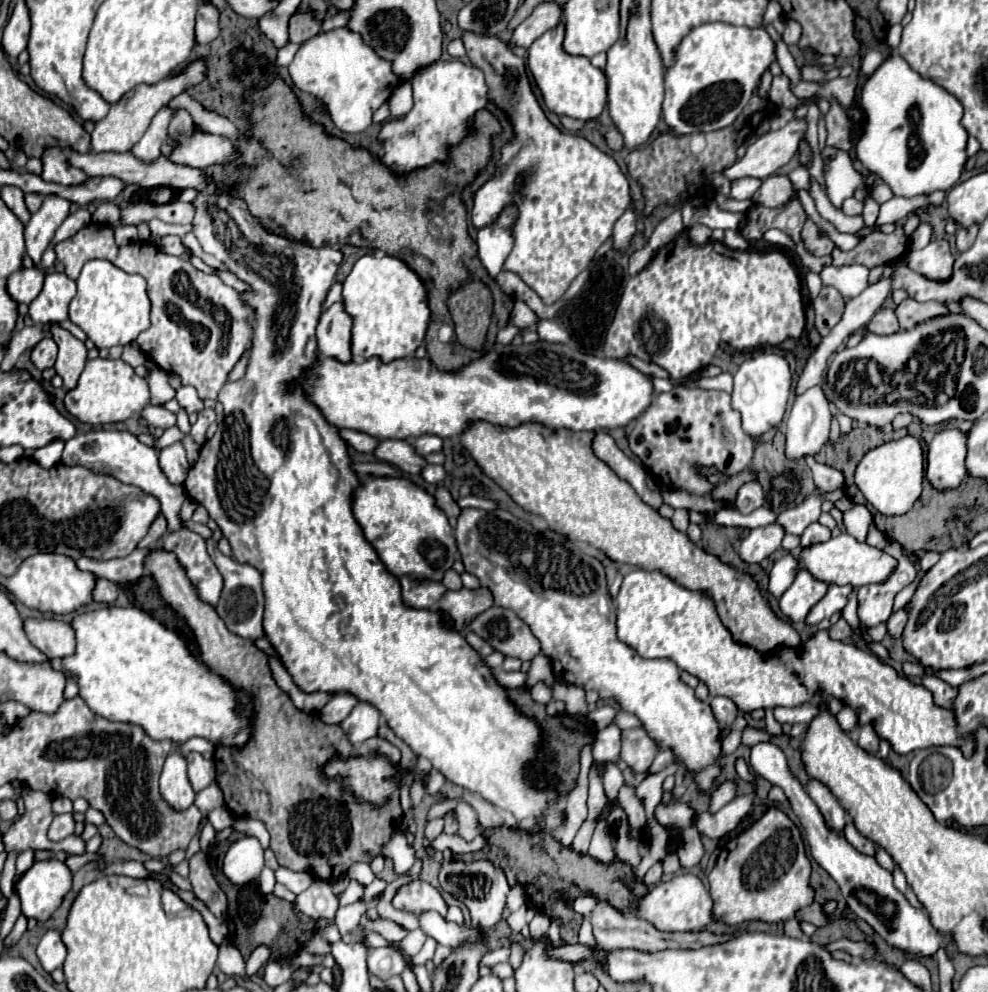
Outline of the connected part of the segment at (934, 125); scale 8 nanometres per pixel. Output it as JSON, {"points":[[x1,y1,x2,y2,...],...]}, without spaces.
{"points":[[889,56,863,84,861,88,861,110,865,114,863,128,855,142,857,160,871,172,877,174,895,196,913,198,919,194,931,194,935,190,947,192,959,182,961,170,967,162,967,130,961,124,963,106,945,88,933,80,921,78,913,72,901,56]]}

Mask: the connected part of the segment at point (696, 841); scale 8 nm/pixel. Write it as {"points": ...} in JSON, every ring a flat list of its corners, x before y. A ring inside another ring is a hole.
{"points":[[695,826,683,828,683,832,675,832,675,836,681,838,681,846,677,850,681,866,687,868,687,870,697,866,701,862,701,858,703,858,703,844,701,844,697,828]]}

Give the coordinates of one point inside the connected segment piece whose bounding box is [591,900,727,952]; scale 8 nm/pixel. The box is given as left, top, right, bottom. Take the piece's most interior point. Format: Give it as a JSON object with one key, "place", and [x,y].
{"place":[612,929]}

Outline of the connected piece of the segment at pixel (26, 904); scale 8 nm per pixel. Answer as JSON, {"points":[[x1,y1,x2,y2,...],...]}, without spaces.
{"points":[[35,862,17,882,23,914,39,922,49,920,71,890,71,884,73,874,65,862]]}

